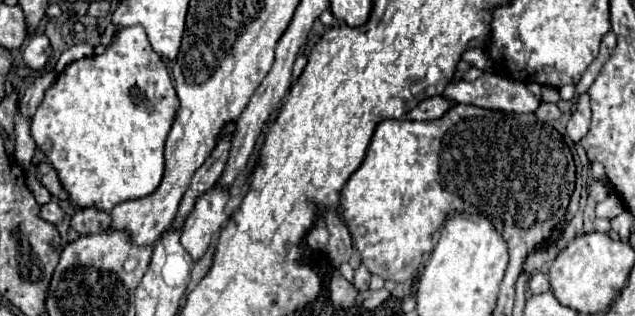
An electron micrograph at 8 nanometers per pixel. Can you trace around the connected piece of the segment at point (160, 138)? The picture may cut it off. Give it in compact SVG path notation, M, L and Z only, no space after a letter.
M135 25L121 29L115 43L111 43L103 55L73 61L59 73L57 81L47 89L37 113L31 117L31 135L59 173L61 185L73 205L111 211L117 203L147 197L159 187L165 165L163 145L177 109L179 99L167 67L149 45L143 27Z

